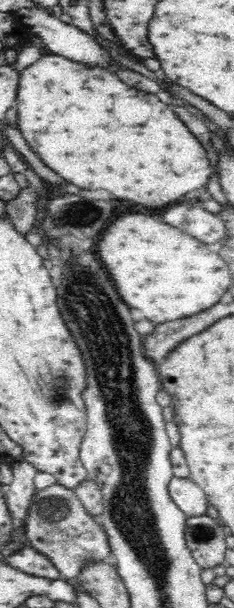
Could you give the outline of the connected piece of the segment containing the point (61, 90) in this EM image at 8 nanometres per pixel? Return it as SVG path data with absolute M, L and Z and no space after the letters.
M53 53L43 54L22 71L20 78L17 112L23 136L55 172L79 188L107 190L127 202L143 206L163 206L175 202L181 192L203 188L216 174L207 150L175 116L171 106L163 104L151 92L121 82L107 67L89 68L85 62Z

